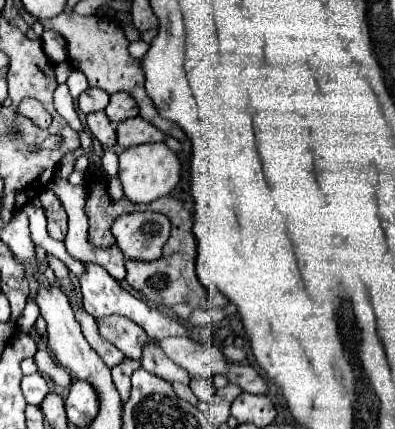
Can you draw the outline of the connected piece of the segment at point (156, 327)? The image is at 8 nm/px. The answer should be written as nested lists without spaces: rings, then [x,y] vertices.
[[[86,264],[86,274],[80,278],[80,288],[82,288],[82,306],[84,310],[94,316],[94,318],[100,318],[100,316],[110,316],[112,312],[120,314],[120,316],[128,316],[130,320],[136,320],[136,324],[140,324],[146,334],[150,338],[168,338],[168,336],[186,336],[186,338],[194,338],[194,332],[192,328],[184,326],[178,318],[174,316],[166,316],[164,312],[160,312],[156,306],[150,306],[148,302],[132,296],[128,290],[124,290],[116,278],[108,276],[108,272],[98,266],[98,264]]]

